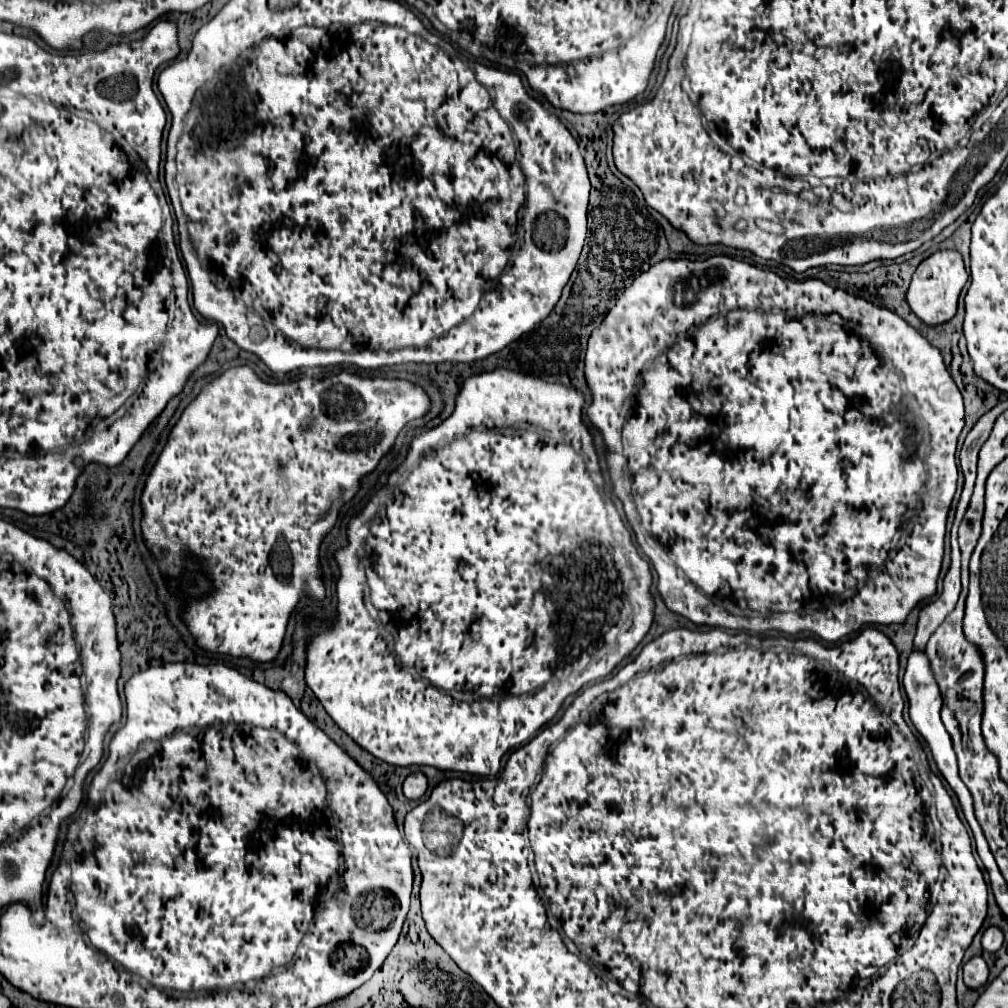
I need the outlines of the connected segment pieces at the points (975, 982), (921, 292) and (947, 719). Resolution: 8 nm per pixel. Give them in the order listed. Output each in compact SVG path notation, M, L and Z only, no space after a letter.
M973 957L963 967L963 981L971 989L983 987L987 983L987 975L989 971L987 971L987 963L983 957Z
M939 251L927 257L915 271L913 281L907 289L907 303L911 311L929 327L947 323L957 313L957 301L963 285L967 283L967 271L963 259L957 251Z
M944 703L942 710L941 710L941 719L943 721L943 724L945 725L945 728L947 729L948 733L951 736L953 746L962 746L962 733L959 727L959 724L951 711L951 709L948 709L948 704Z

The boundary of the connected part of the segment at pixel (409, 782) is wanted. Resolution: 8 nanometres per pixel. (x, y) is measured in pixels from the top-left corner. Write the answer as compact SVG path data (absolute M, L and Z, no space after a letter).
M415 773L405 779L403 793L407 799L421 799L427 793L427 777L423 773Z

